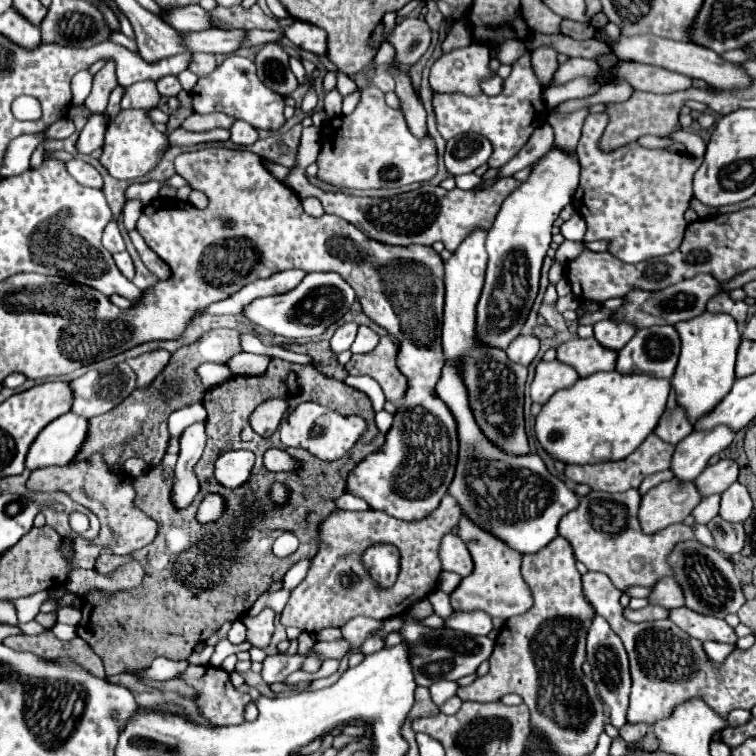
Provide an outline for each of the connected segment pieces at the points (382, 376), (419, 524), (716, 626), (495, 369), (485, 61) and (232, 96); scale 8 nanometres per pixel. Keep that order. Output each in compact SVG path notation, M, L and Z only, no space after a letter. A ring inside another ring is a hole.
M382 336L380 344L368 354L354 354L346 364L348 374L366 374L374 378L390 402L400 402L406 392L406 376L396 366L396 344L390 336Z
M444 496L440 506L422 520L398 520L378 510L366 512L350 512L350 510L334 510L318 524L318 554L310 560L310 570L306 578L292 590L282 614L282 626L298 626L308 634L316 634L322 628L342 628L354 616L370 616L376 620L386 620L392 616L404 614L416 600L432 594L436 590L438 576L442 572L442 564L438 558L438 546L446 532L450 532L462 512L452 496ZM374 542L390 542L398 546L402 556L402 568L398 580L392 588L380 590L372 584L366 570L360 566L360 552ZM342 576L350 578L350 584L344 588Z
M686 606L672 608L668 616L680 630L690 634L696 640L714 640L714 642L724 642L724 644L734 644L736 634L734 628L730 628L724 620L712 618L712 616L702 616Z
M470 234L462 246L446 262L446 306L444 306L444 324L442 324L442 348L446 360L462 360L462 374L466 376L466 386L470 388L470 406L474 408L474 418L482 424L482 430L490 440L500 448L506 448L514 454L530 452L528 438L524 432L524 384L526 368L508 360L504 350L482 348L474 340L474 320L476 320L476 302L484 286L486 272L486 234Z
M480 44L454 50L440 56L430 68L430 86L434 92L460 92L480 96L480 82L492 78L490 52Z
M230 56L224 60L222 66L218 66L210 76L204 76L196 82L192 88L192 100L194 100L194 112L198 114L210 114L210 112L222 112L228 116L236 116L238 120L246 120L254 128L262 130L278 130L284 126L284 98L272 92L262 84L262 80L256 74L256 64L242 56Z

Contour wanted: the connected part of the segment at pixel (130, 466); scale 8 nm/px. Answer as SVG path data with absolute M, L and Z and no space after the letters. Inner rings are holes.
M132 456L132 458L128 458L126 462L124 462L124 470L126 470L126 474L128 476L142 476L142 474L146 474L148 470L150 470L150 466L140 458L140 456Z

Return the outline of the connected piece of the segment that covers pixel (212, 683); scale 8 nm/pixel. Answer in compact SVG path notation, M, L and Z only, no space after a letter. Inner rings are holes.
M210 664L188 666L180 678L196 690L194 702L206 720L216 726L244 722L244 706L250 702L250 696L234 688L224 668Z

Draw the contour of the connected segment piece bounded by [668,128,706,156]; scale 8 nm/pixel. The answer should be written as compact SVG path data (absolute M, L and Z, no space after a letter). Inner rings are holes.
M680 128L680 130L674 130L674 132L668 136L668 140L684 144L688 154L694 154L694 156L704 156L706 146L704 146L702 138L698 138L698 136L696 136L696 134L692 134L692 132L684 132L684 130Z

